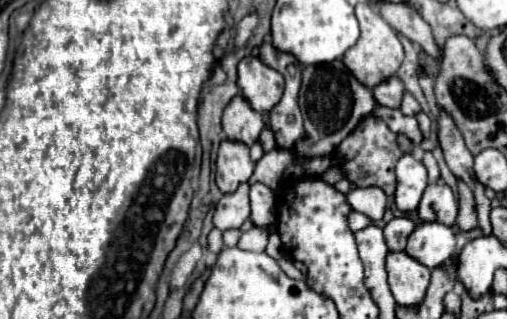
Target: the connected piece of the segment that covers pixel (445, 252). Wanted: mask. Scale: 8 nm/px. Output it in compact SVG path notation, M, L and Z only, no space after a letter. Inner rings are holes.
M418 223L404 249L418 263L434 269L456 253L456 233L442 223Z

